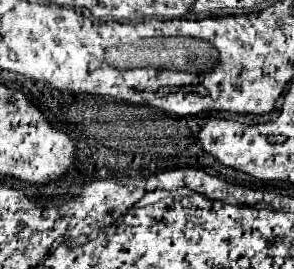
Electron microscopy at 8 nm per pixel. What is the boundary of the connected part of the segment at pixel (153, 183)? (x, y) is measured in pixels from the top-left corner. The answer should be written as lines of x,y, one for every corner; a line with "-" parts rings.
177,168
177,170
165,170
165,172
159,172
159,174
143,178
143,186
141,186
145,190
143,194
154,189
171,190
182,187
183,182
185,183
182,173
185,173
185,170
182,172
182,168

